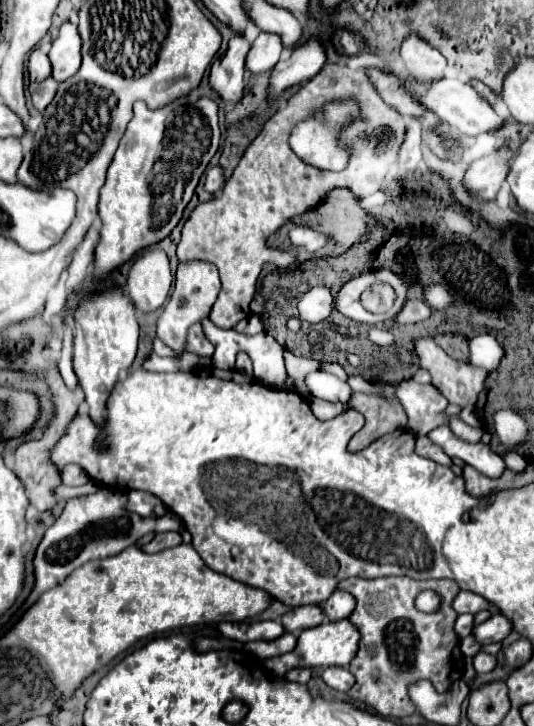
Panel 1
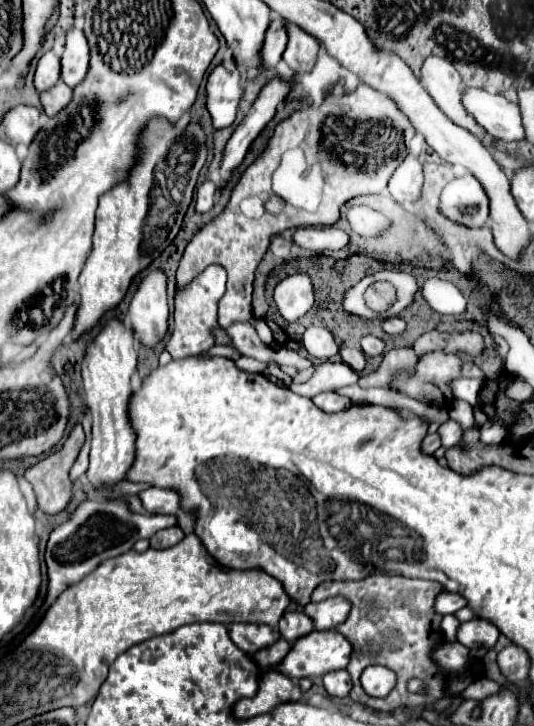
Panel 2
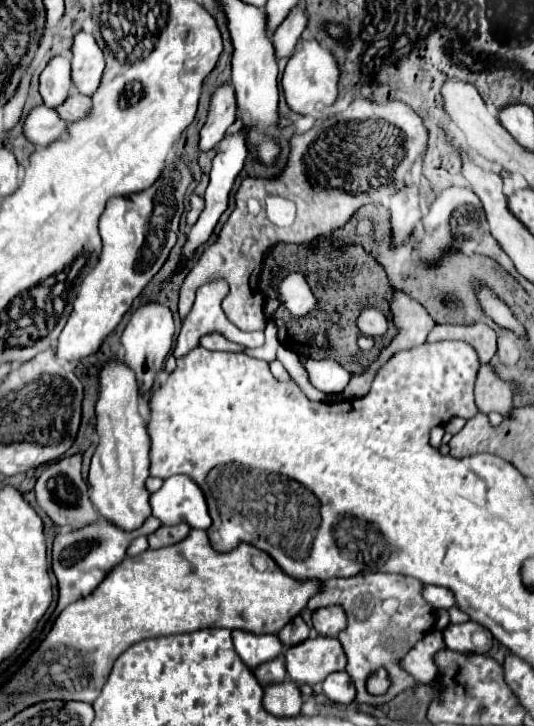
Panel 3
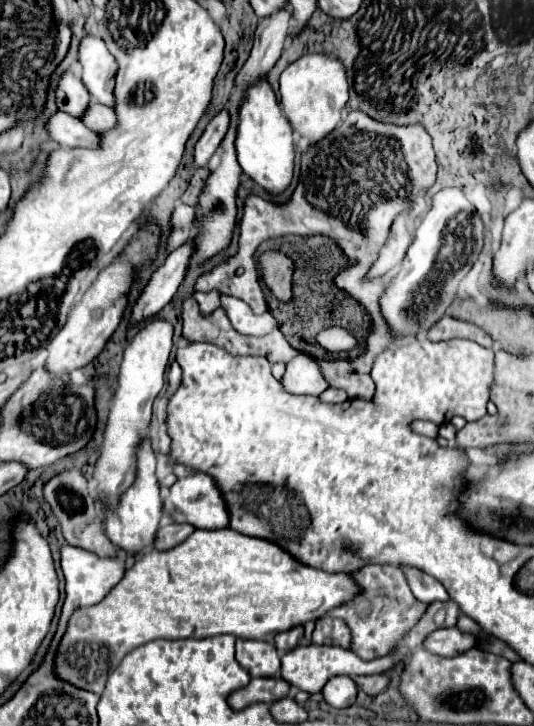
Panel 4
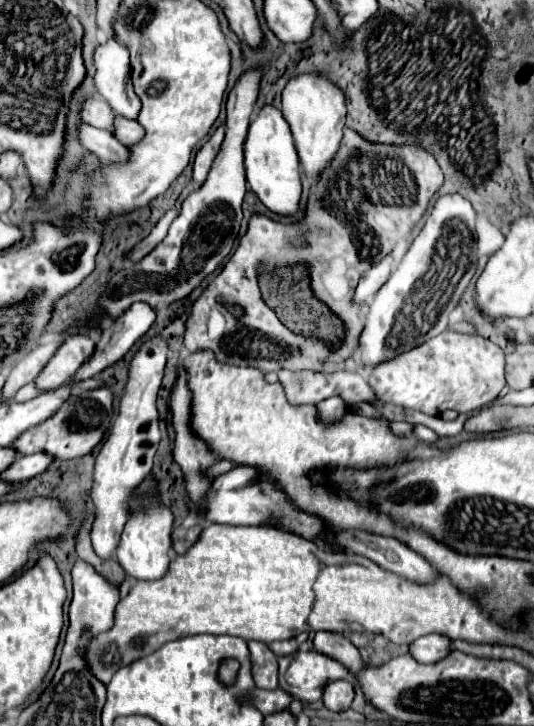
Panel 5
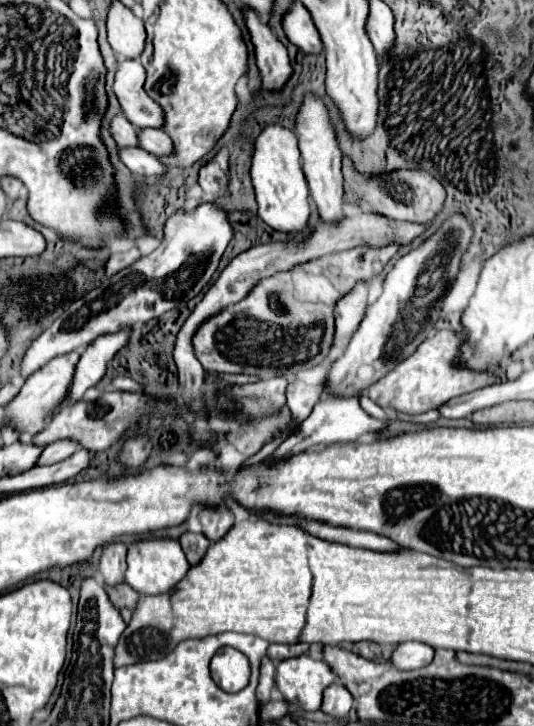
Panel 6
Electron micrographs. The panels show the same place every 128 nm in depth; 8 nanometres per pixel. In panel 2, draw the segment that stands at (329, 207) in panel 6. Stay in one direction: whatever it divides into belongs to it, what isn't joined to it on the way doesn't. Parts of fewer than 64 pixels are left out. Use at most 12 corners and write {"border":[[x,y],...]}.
{"border":[[288,24],[284,62],[298,80],[316,66],[320,44]]}

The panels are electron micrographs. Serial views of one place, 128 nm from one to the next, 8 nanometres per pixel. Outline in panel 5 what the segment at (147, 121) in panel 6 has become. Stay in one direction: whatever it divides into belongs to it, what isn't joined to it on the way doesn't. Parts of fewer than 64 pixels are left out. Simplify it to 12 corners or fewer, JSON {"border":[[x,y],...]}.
{"border":[[116,40],[96,48],[94,80],[118,116],[136,120],[128,48]]}

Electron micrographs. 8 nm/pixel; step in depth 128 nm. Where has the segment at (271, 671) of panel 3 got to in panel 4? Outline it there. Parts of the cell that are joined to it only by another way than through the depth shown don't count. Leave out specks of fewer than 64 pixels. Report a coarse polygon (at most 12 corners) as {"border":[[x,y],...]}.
{"border":[[252,678],[228,704],[234,710],[290,694],[290,684],[276,678]]}

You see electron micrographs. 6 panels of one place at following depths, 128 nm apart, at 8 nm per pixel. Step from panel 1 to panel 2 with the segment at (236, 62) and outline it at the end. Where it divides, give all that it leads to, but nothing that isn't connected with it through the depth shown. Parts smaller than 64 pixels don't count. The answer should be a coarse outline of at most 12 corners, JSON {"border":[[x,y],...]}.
{"border":[[232,58],[208,76],[214,130],[230,128],[240,100],[240,70]]}

